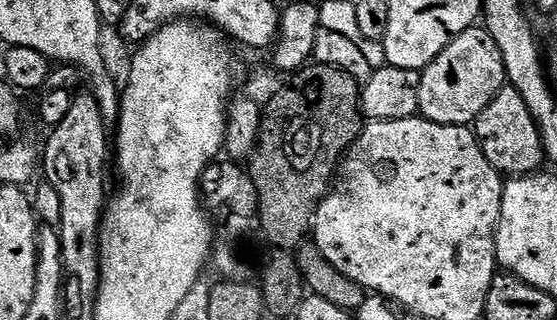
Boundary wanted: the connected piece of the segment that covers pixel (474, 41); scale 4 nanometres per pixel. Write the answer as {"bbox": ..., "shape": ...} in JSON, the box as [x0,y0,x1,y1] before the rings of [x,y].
{"bbox":[419,28,506,126],"shape":[[[483,28],[469,29],[453,39],[421,71],[419,114],[437,124],[467,126],[499,95],[506,82],[502,54],[493,36]]]}

